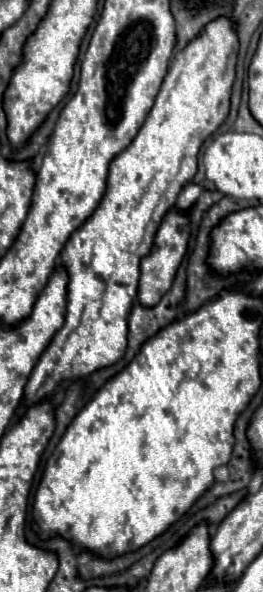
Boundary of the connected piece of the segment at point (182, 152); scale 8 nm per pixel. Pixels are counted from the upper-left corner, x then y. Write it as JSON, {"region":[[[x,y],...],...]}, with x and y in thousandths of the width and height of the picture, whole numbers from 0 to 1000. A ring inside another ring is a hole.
{"region":[[[829,27],[791,37],[753,64],[662,91],[639,125],[616,139],[616,149],[586,169],[586,179],[532,216],[525,230],[471,250],[426,274],[411,287],[411,314],[395,334],[350,365],[266,399],[236,422],[228,446],[259,456],[259,527],[243,551],[213,561],[167,601],[152,601],[122,635],[99,649],[91,669],[99,682],[137,682],[167,672],[190,672],[236,642],[281,642],[335,635],[373,622],[449,611],[479,591],[479,544],[494,520],[525,500],[525,470],[532,443],[570,429],[586,399],[616,375],[616,365],[669,345],[669,334],[700,311],[730,304],[753,277],[753,253],[768,240],[859,203],[875,186],[875,155],[890,142],[890,115],[905,95],[905,57],[875,44],[867,27]]]}

